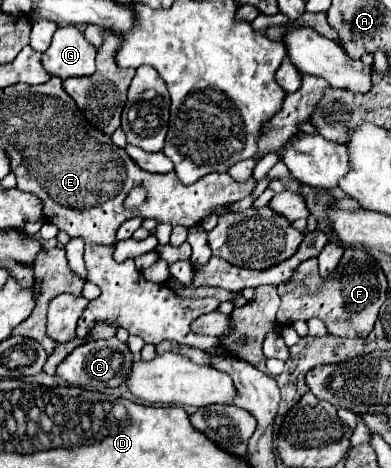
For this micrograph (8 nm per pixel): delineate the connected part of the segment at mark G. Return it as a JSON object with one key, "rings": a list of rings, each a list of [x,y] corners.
{"rings":[[[64,26],[56,30],[50,48],[42,56],[42,64],[52,76],[90,76],[96,72],[96,54],[98,48],[84,38],[84,32],[76,26]]]}

